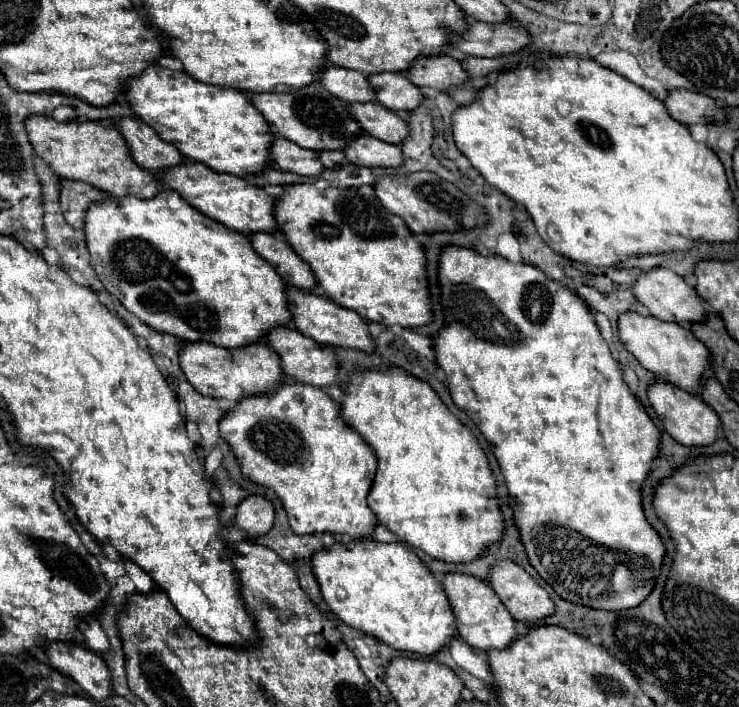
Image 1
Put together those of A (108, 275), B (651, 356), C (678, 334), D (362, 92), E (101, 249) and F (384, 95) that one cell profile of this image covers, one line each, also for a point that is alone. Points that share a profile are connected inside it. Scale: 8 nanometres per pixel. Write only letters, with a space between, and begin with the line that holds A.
A E
B C
D
F

